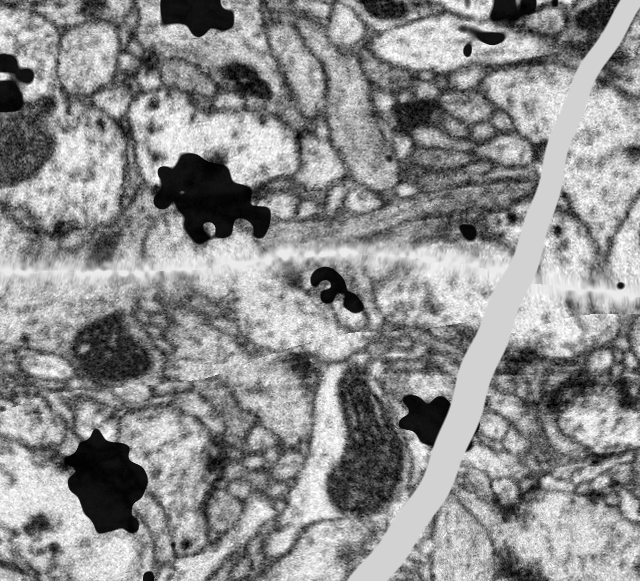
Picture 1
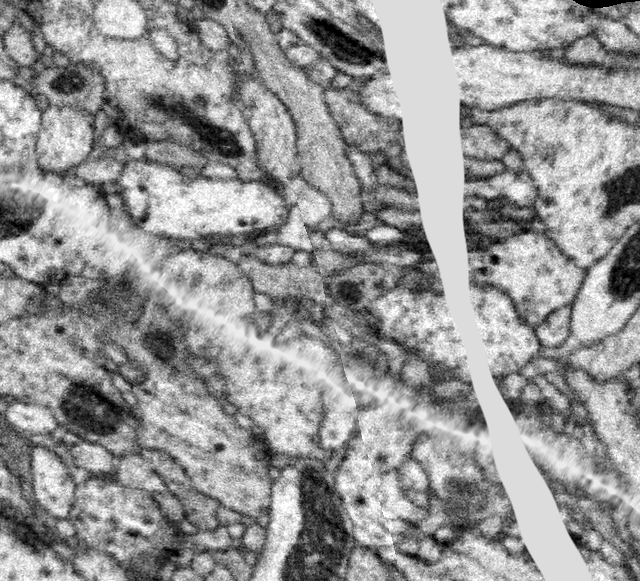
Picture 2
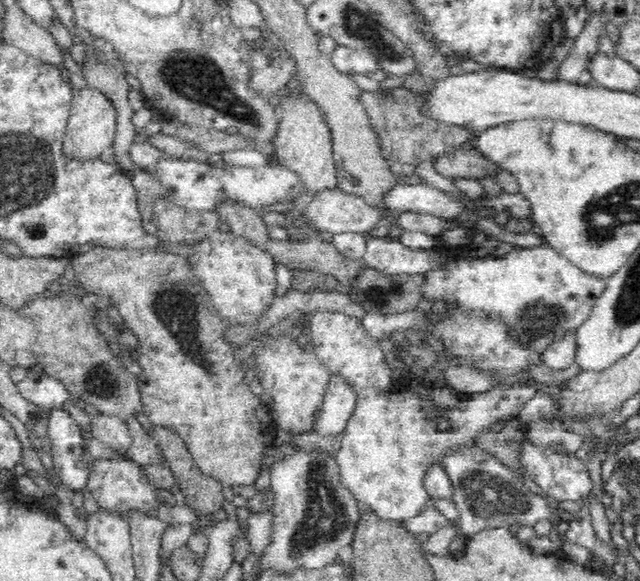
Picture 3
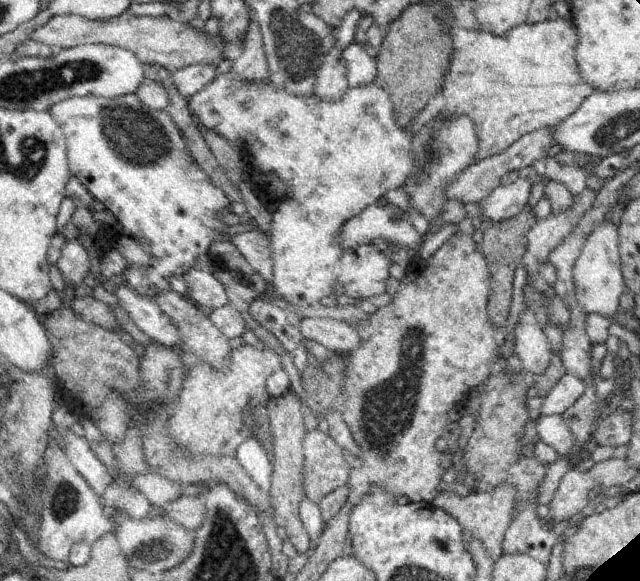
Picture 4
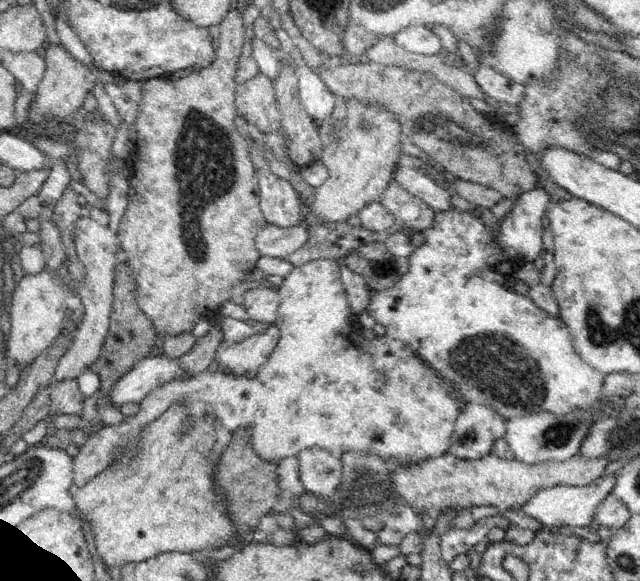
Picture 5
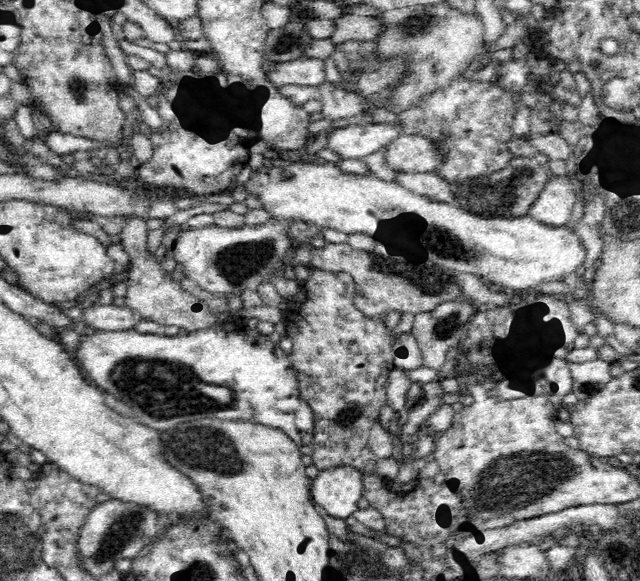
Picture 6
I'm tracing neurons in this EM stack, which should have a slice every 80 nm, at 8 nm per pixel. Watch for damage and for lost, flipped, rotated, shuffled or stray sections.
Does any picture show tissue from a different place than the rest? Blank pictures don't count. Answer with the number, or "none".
6

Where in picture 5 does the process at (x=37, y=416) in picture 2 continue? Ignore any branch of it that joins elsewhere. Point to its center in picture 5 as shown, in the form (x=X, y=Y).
(x=12, y=151)

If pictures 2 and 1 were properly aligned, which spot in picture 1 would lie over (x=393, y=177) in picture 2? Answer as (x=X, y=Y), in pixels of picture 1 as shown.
(x=426, y=132)

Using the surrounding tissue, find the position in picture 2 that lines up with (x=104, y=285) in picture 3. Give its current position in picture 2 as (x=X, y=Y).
(x=91, y=314)

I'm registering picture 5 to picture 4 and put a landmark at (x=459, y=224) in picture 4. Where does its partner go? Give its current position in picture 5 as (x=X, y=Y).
(x=175, y=357)

